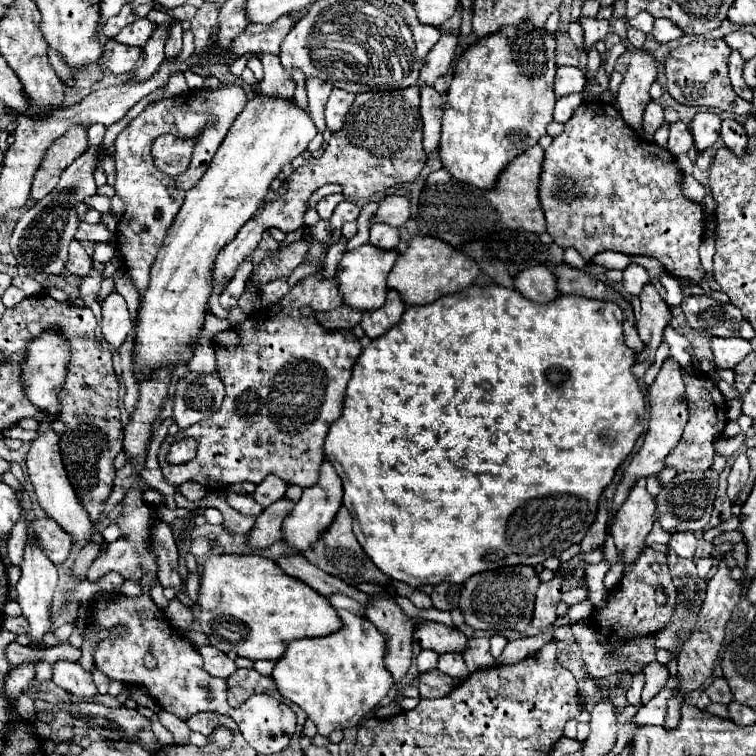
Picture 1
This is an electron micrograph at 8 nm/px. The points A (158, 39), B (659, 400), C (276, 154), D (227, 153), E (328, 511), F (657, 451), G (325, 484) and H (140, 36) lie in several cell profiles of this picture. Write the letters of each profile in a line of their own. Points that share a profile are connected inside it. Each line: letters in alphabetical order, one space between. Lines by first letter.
A
B F
C D
E G
H

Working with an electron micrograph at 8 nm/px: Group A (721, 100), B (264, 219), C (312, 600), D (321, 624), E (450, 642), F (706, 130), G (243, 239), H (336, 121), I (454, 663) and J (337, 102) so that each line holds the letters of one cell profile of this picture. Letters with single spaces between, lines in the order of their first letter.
A
B G
C D
E
F
H J
I

